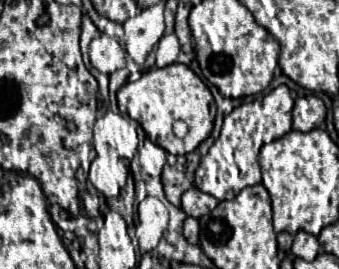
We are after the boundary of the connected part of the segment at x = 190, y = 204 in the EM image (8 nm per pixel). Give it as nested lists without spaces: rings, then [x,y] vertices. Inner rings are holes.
[[[190,187],[184,195],[182,195],[182,211],[190,217],[202,217],[206,213],[210,213],[214,207],[218,205],[218,199],[208,195],[208,193],[202,193],[200,189],[196,187]]]

